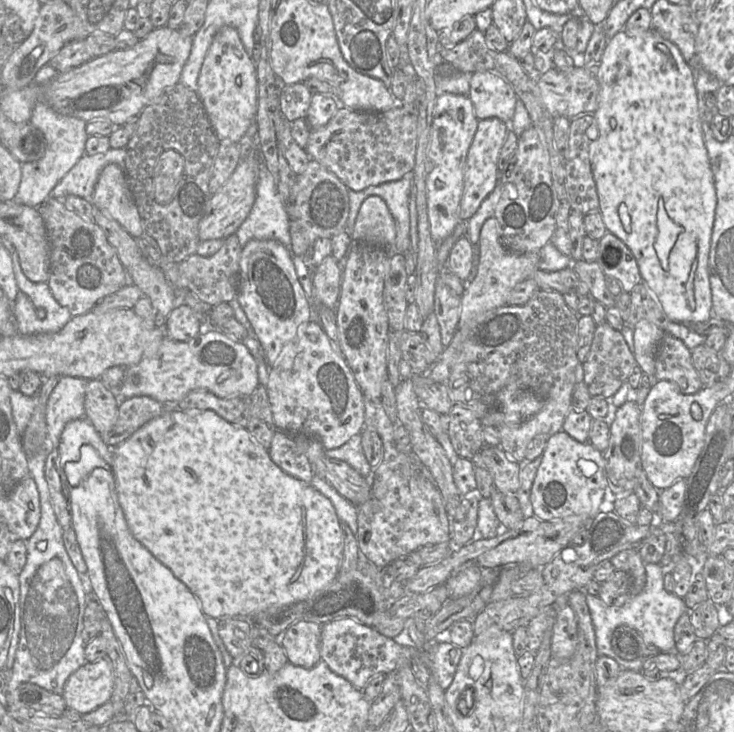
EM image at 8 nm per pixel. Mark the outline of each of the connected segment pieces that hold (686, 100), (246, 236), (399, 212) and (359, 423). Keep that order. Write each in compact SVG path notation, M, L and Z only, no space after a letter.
M652 29L639 34L628 34L626 31L619 31L608 41L599 66L598 105L593 113L599 130L599 137L590 143L590 164L599 198L599 211L607 231L621 239L631 250L639 266L642 279L648 284L663 312L671 321L683 324L707 322L713 316L708 259L717 196L714 176L700 124L695 88L695 71L686 63L680 50L674 43L663 38Z
M260 156L253 207L235 233L243 248L250 240L276 240L290 250L289 216L274 183L274 179Z
M407 173L397 181L386 182L377 186L369 186L362 191L349 189L349 216L346 230L351 235L359 209L363 201L369 196L380 196L394 218L396 238L394 251L391 253L410 252L410 218L409 195L412 186L412 173Z
M313 319L301 324L296 337L284 345L269 369L265 387L276 428L293 436L314 438L325 450L339 448L365 427L363 393L344 357L336 352L323 327Z

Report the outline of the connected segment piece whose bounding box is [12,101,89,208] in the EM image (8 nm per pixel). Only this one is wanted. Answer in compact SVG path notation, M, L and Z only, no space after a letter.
M38 101L35 104L30 122L44 134L46 149L39 160L21 164L21 182L12 201L37 208L47 201L54 187L86 154L85 146L89 136L86 132L86 121L81 118L59 114L44 101Z

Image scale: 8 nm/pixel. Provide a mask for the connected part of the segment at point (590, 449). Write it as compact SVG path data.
M561 430L551 435L531 488L534 516L550 521L573 515L595 517L607 488L605 460L589 441L579 442Z

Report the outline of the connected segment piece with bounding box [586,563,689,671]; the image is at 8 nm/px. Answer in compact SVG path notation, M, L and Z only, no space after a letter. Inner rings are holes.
M645 563L646 584L643 590L633 595L622 606L606 605L599 596L586 593L592 623L595 630L596 646L598 655L608 656L614 659L623 669L642 671L643 663L647 658L637 658L635 660L624 660L619 657L612 649L611 639L614 630L621 625L627 625L640 633L646 644L655 645L661 653L666 653L676 647L674 640L674 627L680 616L689 612L684 599L669 593L664 589L665 569L657 563Z

